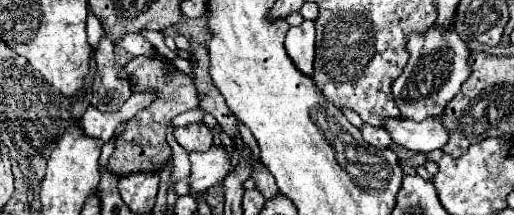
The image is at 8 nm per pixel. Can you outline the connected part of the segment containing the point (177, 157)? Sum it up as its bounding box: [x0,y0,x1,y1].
[166,123,190,185]

